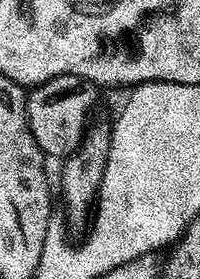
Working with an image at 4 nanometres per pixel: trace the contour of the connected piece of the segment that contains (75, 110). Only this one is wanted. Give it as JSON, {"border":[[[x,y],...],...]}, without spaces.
{"border":[[[70,73],[28,90],[25,110],[29,130],[46,158],[64,159],[81,146],[87,122],[90,120],[89,112],[97,101],[97,93],[99,93],[98,86],[93,82],[84,81],[82,77]]]}

